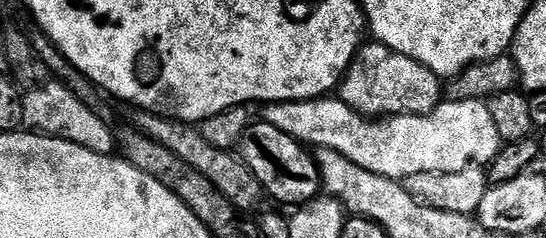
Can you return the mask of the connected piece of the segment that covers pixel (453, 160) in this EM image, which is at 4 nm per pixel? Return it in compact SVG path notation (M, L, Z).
M336 96L308 102L269 102L263 110L263 122L274 124L278 132L286 132L297 142L333 150L378 176L397 180L418 172L462 172L467 166L487 167L502 145L484 100L444 100L429 114L394 114L383 120L369 120Z

